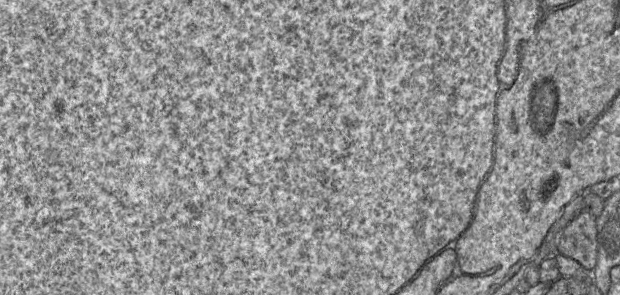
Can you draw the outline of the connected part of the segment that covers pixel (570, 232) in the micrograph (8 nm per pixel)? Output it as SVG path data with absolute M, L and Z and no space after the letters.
M582 211L557 238L557 253L576 260L590 272L598 259L596 218Z

